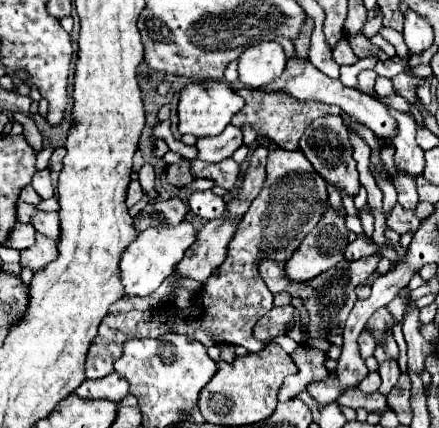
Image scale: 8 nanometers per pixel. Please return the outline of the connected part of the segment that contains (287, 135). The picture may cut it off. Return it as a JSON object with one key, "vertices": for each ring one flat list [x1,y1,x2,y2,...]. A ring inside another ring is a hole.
{"vertices":[[247,87,237,89,235,93,239,93,245,99,245,107,231,119,231,125,237,125,237,127,251,125,251,129,257,135,273,139,281,149,287,149,287,151,295,151,299,147,299,139,311,121,329,113,331,115,341,113,341,109,335,105,317,103,317,101,297,101,285,93,263,93,263,91,247,89]]}

